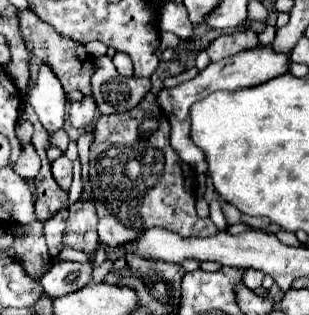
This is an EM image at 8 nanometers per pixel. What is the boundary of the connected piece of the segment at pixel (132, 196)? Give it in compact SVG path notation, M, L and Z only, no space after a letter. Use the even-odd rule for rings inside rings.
M160 58L160 64L156 72L150 76L152 90L142 98L142 102L122 114L110 114L100 116L98 124L94 128L94 142L90 146L90 184L92 184L92 200L98 214L98 236L100 242L106 246L124 246L128 242L138 240L144 236L148 228L160 226L170 232L176 232L180 236L188 236L194 232L216 232L216 226L212 220L202 220L196 214L196 194L194 194L194 168L190 164L184 164L184 160L178 156L178 152L170 144L170 122L160 104L156 102L158 92L164 88L164 80L168 76L178 76L186 68L180 60L168 60L164 62ZM112 154L118 154L118 162L112 164Z

